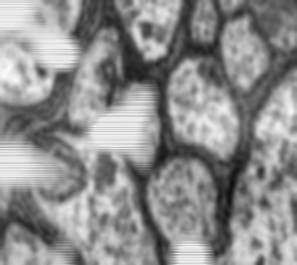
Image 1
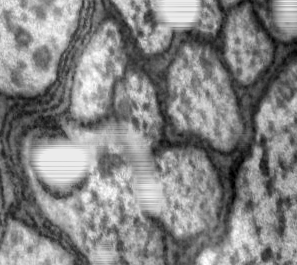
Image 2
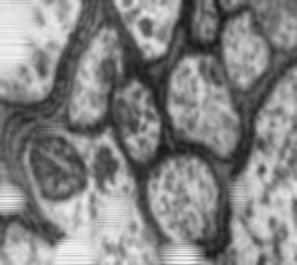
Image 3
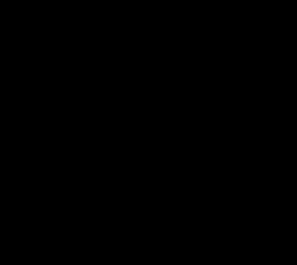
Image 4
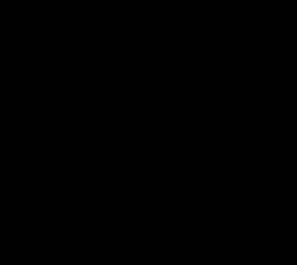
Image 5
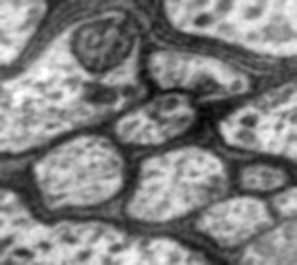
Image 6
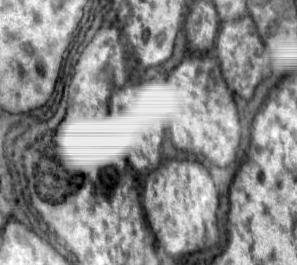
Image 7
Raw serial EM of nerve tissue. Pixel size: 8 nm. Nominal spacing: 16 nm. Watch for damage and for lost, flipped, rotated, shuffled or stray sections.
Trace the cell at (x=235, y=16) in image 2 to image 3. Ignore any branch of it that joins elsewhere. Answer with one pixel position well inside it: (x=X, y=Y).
(x=243, y=51)

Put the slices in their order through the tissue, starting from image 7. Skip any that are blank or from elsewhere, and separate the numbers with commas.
7, 6, 1, 3, 2

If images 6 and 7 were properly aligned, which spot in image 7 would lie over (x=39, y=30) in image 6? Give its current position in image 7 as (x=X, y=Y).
(x=37, y=233)

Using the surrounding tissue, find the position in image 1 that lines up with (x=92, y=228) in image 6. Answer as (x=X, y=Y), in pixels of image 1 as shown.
(x=239, y=197)

